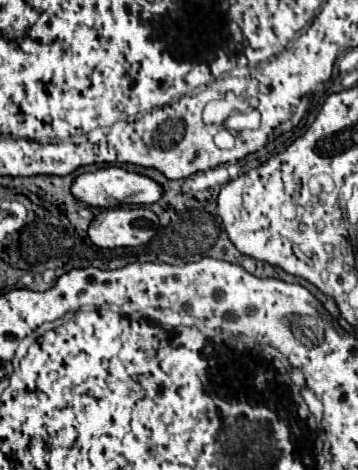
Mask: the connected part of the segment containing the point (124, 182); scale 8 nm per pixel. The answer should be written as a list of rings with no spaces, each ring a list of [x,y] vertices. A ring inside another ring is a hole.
[[[103,167],[93,173],[83,173],[73,181],[73,195],[91,207],[119,207],[119,205],[151,205],[163,197],[163,187],[141,173],[125,171],[121,167]]]

